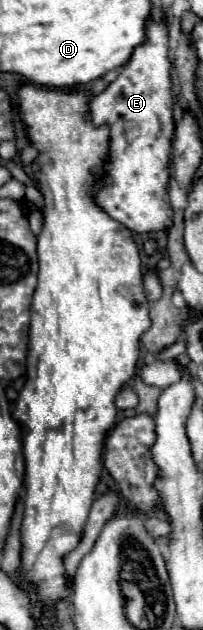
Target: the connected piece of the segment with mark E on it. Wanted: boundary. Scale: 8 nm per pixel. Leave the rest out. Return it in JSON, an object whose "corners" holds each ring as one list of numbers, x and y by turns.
{"corners":[[150,17,148,41,138,45,116,81,90,103,92,123,110,125,110,161,106,163,104,185,96,193,98,205,118,223,134,233,148,233,148,221,172,221,168,211,168,153,172,139,172,99,168,25]]}

